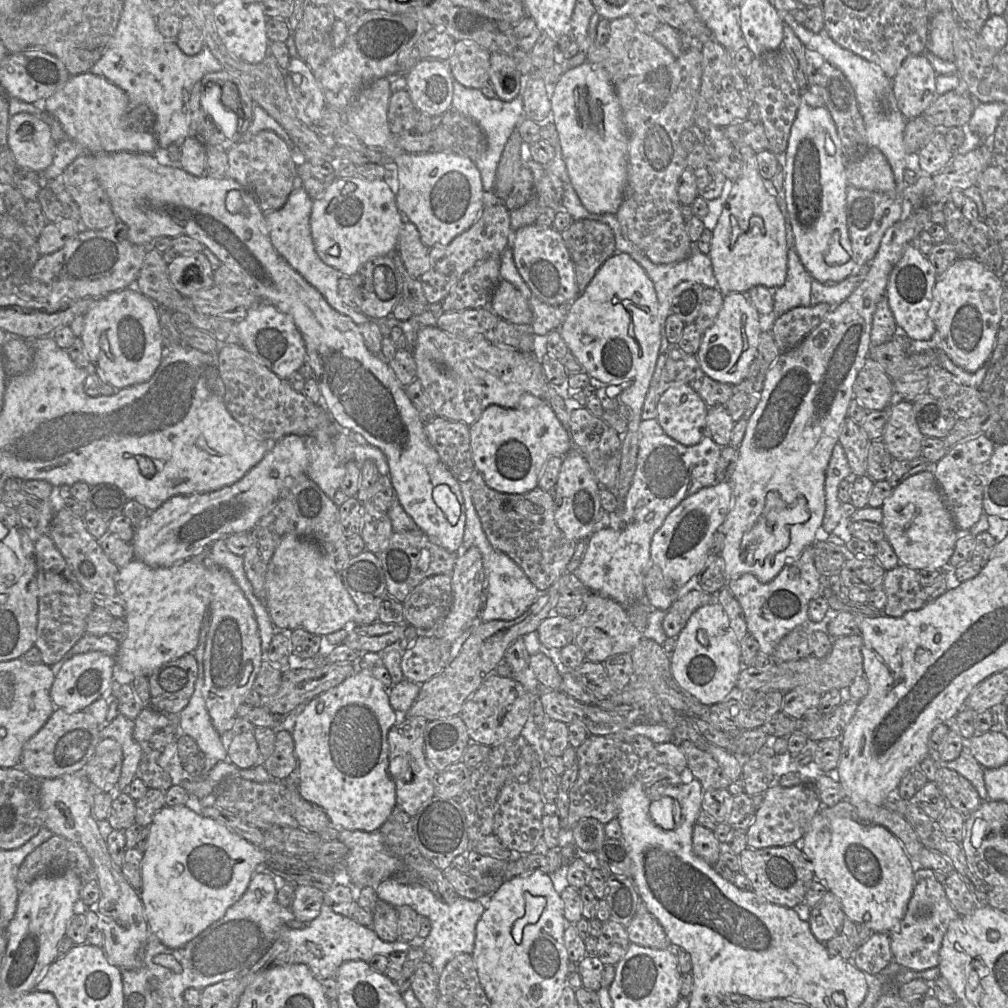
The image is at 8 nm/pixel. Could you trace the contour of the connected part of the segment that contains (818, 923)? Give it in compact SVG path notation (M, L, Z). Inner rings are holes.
M827 892L809 912L809 925L815 938L825 943L841 934L842 924L846 915L840 900Z

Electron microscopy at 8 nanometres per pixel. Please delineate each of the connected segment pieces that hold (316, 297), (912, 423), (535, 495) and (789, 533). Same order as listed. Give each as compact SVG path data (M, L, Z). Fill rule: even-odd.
M125 151L98 153L95 154L94 169L99 184L109 197L114 214L128 227L127 238L132 244L151 245L156 238L190 236L239 275L249 292L257 296L261 302L273 304L293 319L303 337L307 353L306 362L314 371L314 379L322 396L322 405L332 420L340 428L362 435L369 445L381 450L387 459L389 478L396 497L404 511L418 529L436 544L456 553L462 547L466 520L460 482L450 473L438 453L429 444L424 432L425 423L388 362L373 355L365 346L360 327L348 316L334 310L323 295L276 251L270 239L265 213L252 195L231 178L196 177L183 168L159 163L154 154Z
M894 399L887 408L889 419L882 441L893 459L912 460L921 456L924 435L917 425L912 402Z
M478 471L468 482L488 541L495 549L508 555L538 590L547 590L567 571L577 545L577 541L567 538L555 522L553 495L539 486L520 494L497 492L486 485Z
M904 205L904 212L901 219L885 232L874 259L864 270L864 276L852 294L844 302L833 307L832 311L819 324L819 326L815 328L800 344L791 350L780 353L778 358L767 371L762 390L760 391L759 403L747 422L744 437L738 447L736 467L729 481L733 490L732 508L724 523L718 529L718 531L725 535L724 547L720 556L724 560L725 571L729 578L737 574L750 573L761 583L768 583L780 573L785 565L794 562L806 547L812 545L814 541L816 541L816 531L820 526L822 526L826 508L824 483L827 466L833 448L838 443L842 423L848 416L848 406L851 399L854 397L853 385L855 379L858 372L863 367L865 360L869 357L869 350L871 348L870 335L876 307L882 298L886 297L889 275L901 259L905 249L913 243L914 239L922 230L927 231L930 224L934 223L930 221L930 211L928 207L914 207L913 209L906 209L906 206Z

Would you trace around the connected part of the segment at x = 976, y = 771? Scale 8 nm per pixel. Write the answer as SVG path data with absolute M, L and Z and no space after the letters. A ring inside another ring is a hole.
M963 747L959 757L953 761L938 760L938 767L956 771L974 786L982 801L989 800L984 782L985 769L973 757L969 747Z

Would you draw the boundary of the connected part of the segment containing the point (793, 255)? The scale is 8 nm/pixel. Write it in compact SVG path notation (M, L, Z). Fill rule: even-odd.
M778 195L778 207L784 217L788 245L787 276L780 287L768 288L774 300L773 314L779 318L796 307L811 306L812 277L805 269L794 248L794 236L791 227L786 200Z

